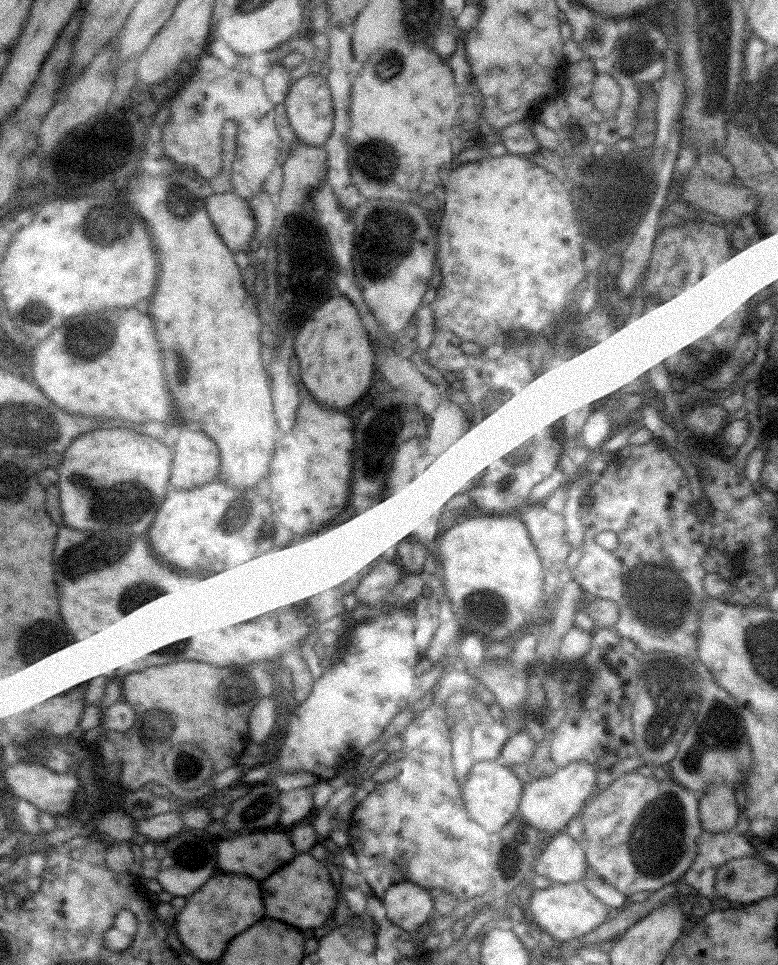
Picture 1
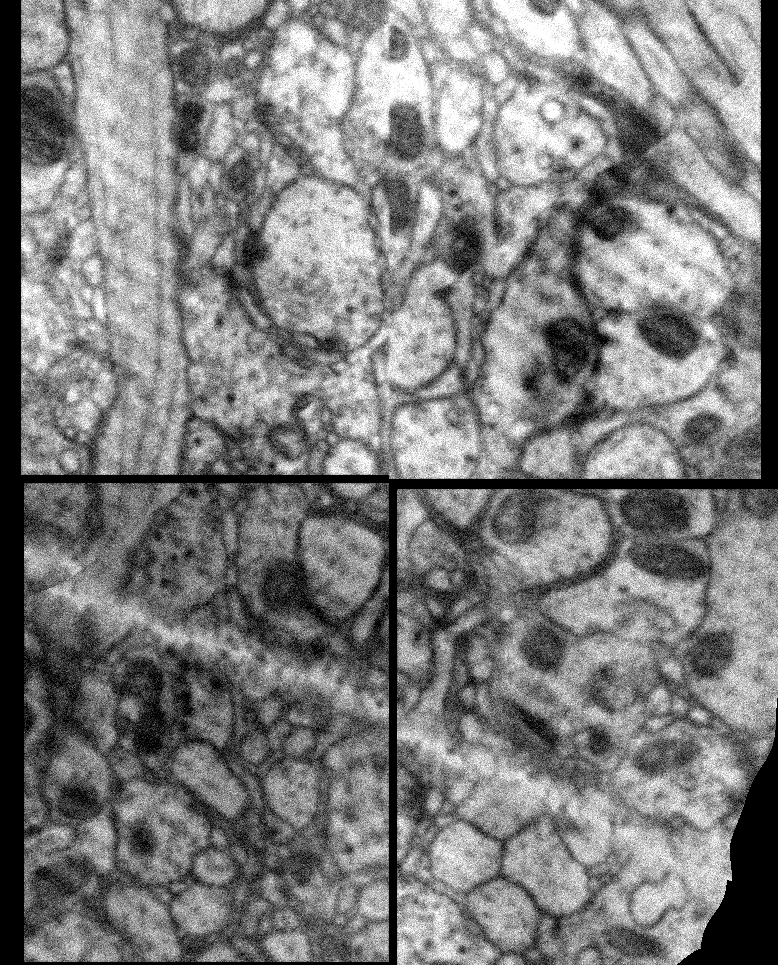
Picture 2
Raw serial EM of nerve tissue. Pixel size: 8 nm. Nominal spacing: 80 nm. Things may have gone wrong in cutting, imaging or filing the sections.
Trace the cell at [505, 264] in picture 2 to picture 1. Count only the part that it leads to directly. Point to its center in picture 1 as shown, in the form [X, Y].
[233, 214]

